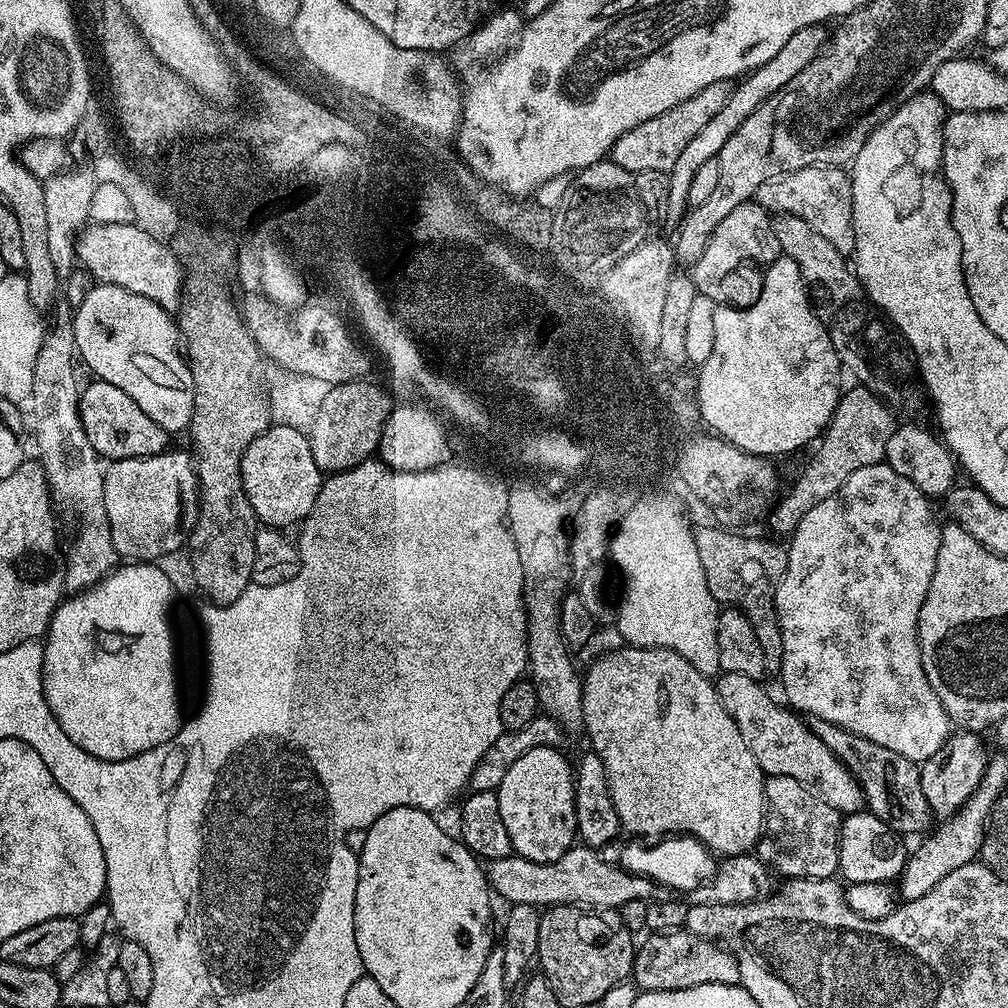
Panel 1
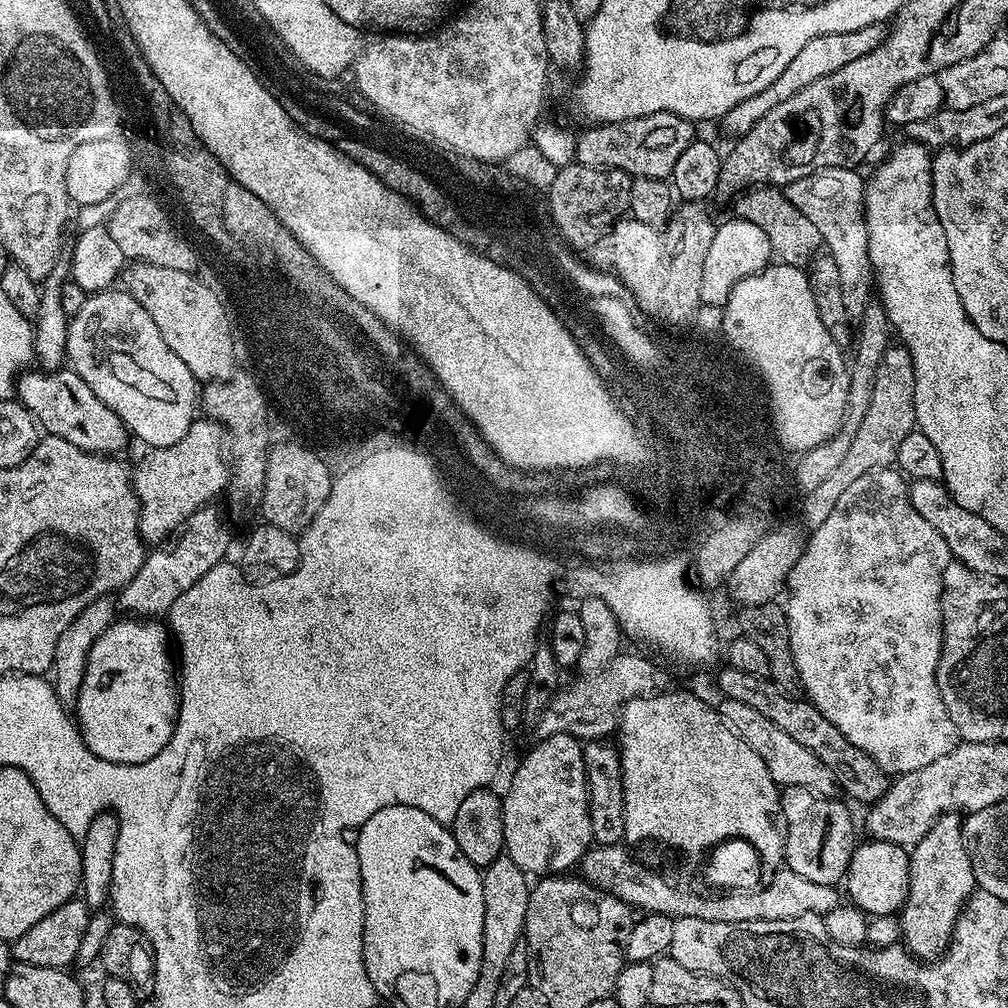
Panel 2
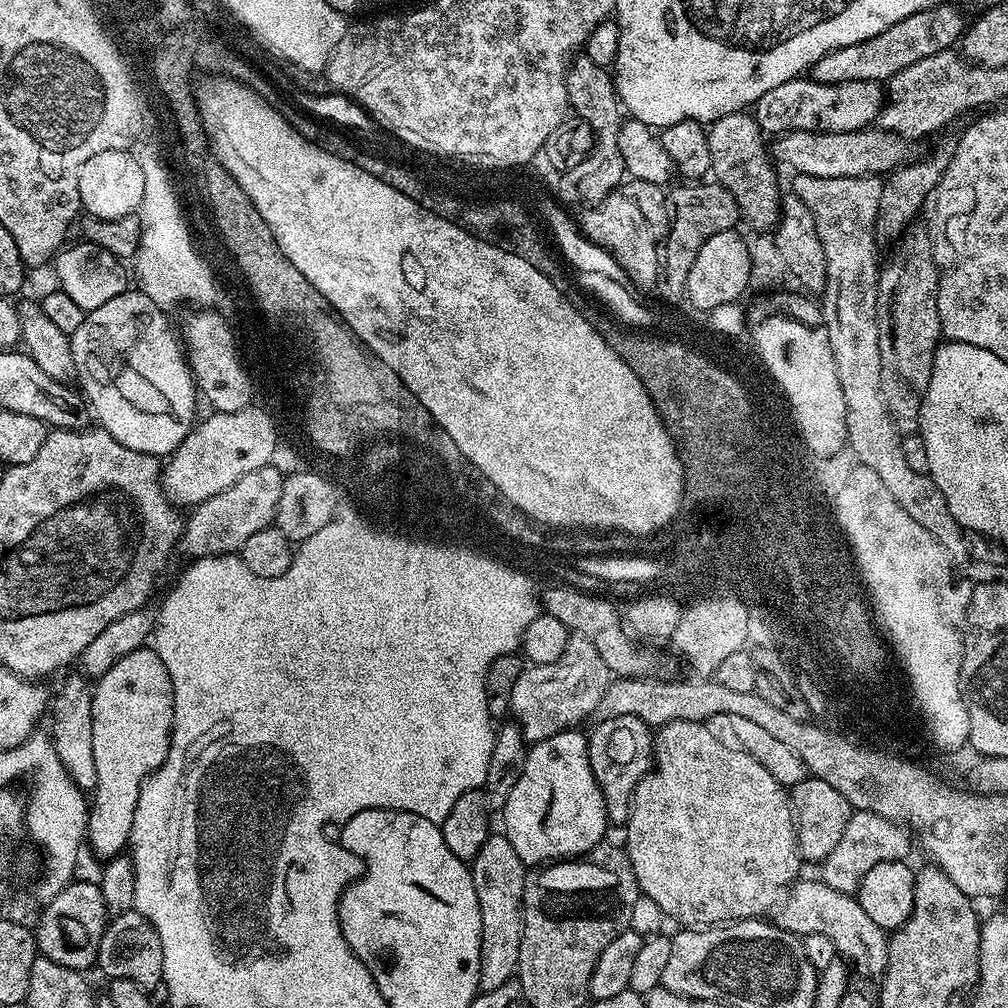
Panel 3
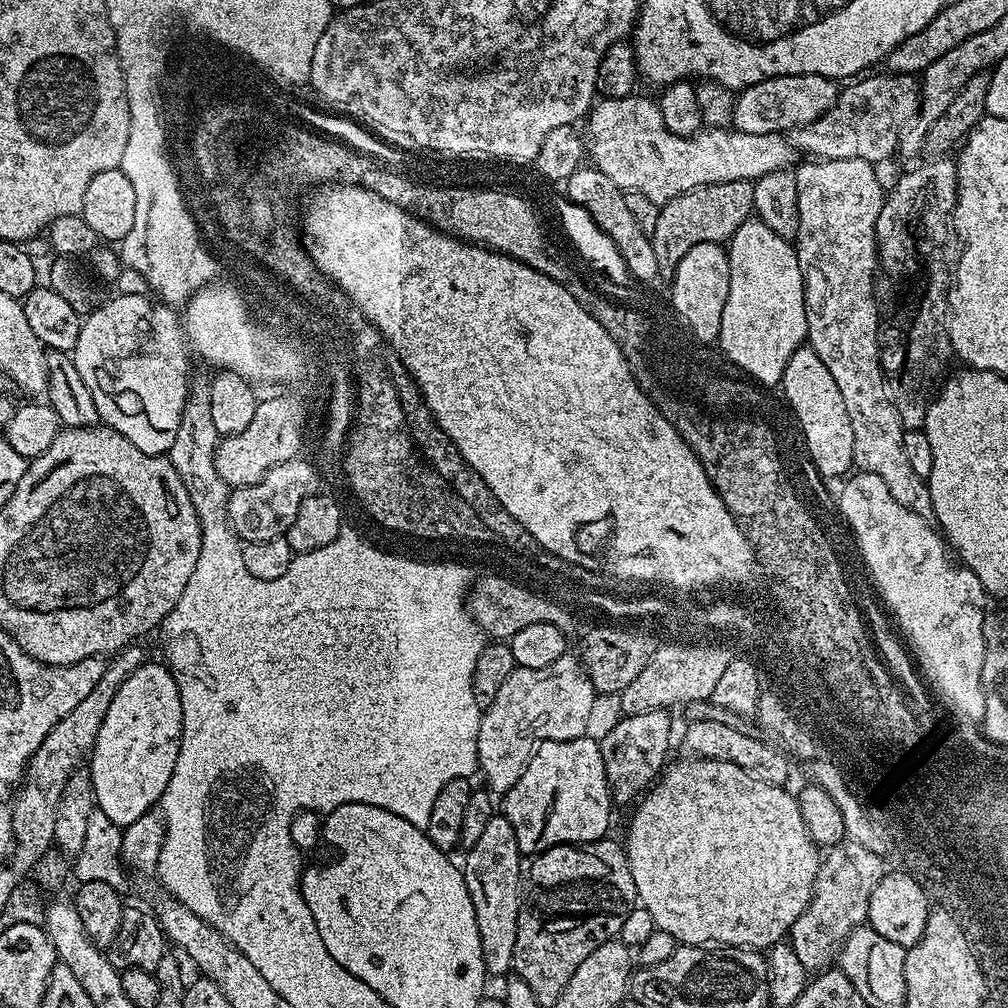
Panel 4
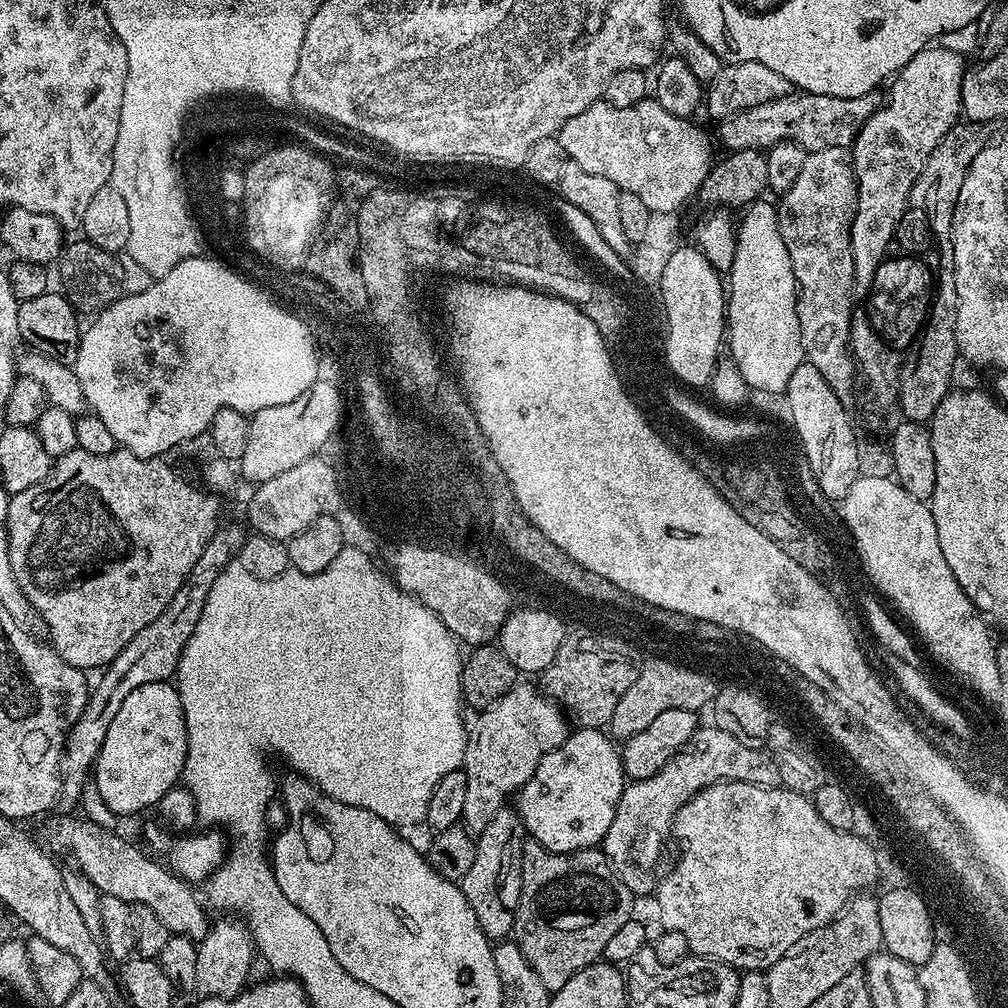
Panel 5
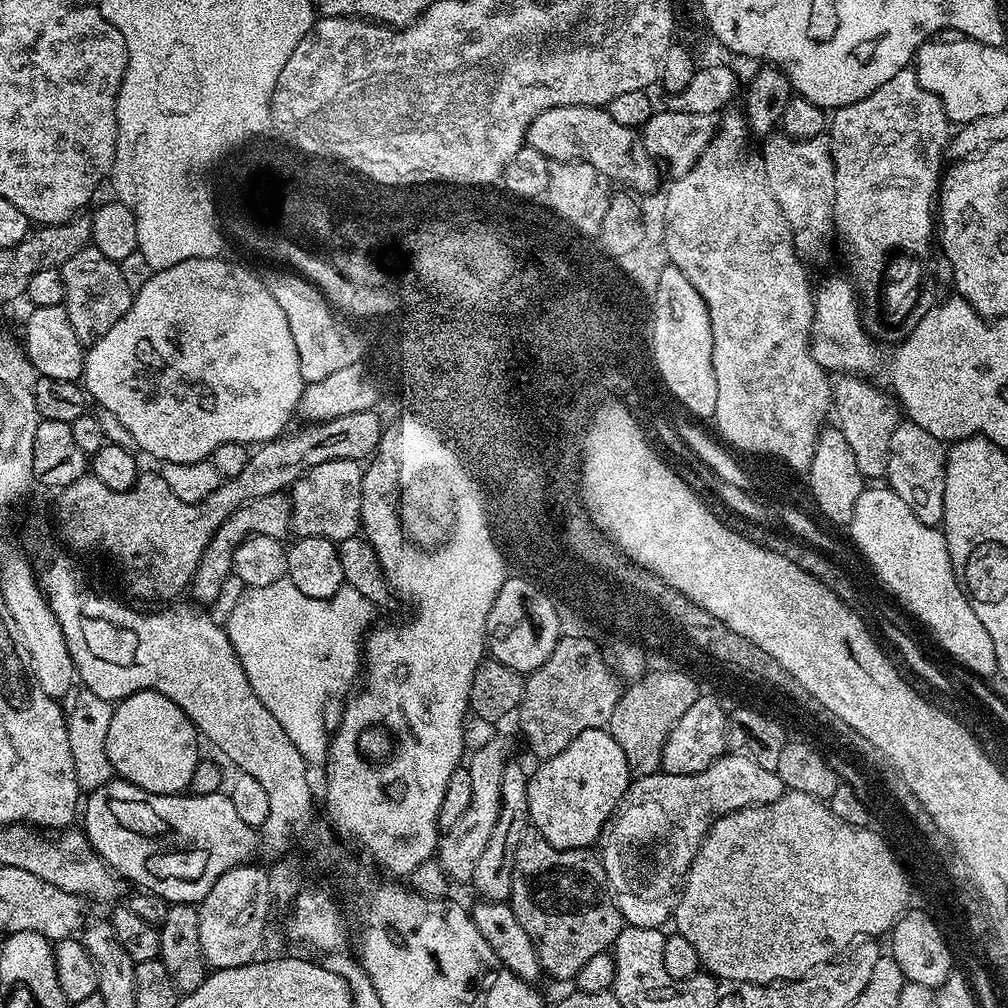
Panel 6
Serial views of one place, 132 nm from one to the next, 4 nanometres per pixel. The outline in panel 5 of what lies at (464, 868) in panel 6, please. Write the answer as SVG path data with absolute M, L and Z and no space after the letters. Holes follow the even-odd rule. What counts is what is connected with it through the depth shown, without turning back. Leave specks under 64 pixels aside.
M517 682L514 687L502 698L498 698L496 704L483 709L479 713L476 725L471 725L468 732L468 745L464 751L464 762L462 771L466 774L466 802L462 805L462 814L460 815L462 824L468 832L479 834L483 828L490 826L490 818L498 814L498 810L505 807L506 800L504 795L507 792L511 794L519 793L520 788L534 774L540 759L550 750L562 746L562 742L567 740L570 735L570 724L562 711L560 704L541 691L539 687Z

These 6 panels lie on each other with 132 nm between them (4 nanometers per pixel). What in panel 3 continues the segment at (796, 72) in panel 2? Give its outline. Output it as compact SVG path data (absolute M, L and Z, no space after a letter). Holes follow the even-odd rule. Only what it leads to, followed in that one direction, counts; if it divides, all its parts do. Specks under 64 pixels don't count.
M948 2L938 7L918 11L901 22L896 22L882 34L854 43L853 46L839 48L828 52L812 67L813 79L823 84L841 84L848 81L886 82L906 66L930 57L931 54L949 51L963 37L967 29L967 21L961 12Z

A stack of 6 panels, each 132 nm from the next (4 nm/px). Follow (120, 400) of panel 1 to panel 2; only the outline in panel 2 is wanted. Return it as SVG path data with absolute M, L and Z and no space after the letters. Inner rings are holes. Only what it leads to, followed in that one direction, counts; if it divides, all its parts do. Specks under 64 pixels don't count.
M24 370L16 377L14 396L47 435L61 436L66 438L66 442L74 442L74 446L97 454L120 454L127 446L130 433L122 418L118 418L118 414L114 414L114 410L110 410L106 402L97 398L94 390L90 390L90 386L82 382L77 372L30 371Z

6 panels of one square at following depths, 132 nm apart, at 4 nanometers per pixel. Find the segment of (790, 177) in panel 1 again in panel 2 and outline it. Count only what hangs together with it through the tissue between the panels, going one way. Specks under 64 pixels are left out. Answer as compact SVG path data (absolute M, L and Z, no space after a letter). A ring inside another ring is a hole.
M855 167L850 168L823 168L812 172L809 176L799 176L794 182L786 185L787 196L807 218L821 232L823 247L834 258L838 270L841 272L841 282L844 286L860 284L863 280L871 281L874 273L868 262L868 235L866 234L866 218L864 217L864 190L866 187L865 177L856 173Z

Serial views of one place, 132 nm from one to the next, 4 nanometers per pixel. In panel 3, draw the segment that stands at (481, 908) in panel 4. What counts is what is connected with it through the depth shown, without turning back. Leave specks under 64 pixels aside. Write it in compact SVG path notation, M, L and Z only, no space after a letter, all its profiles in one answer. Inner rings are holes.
M502 834L489 835L487 842L478 850L478 854L470 861L470 871L474 882L474 894L478 894L478 906L482 918L482 934L480 935L480 992L489 992L502 982L513 979L517 975L518 954L522 946L522 926L524 925L524 877L526 866L514 854L514 846Z

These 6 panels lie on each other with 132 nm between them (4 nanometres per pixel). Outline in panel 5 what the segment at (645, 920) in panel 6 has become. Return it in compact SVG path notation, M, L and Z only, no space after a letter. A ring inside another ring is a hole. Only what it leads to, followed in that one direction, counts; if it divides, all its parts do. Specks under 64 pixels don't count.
M697 727L691 740L672 755L658 774L625 783L624 793L614 810L614 822L610 822L610 830L604 835L602 851L614 874L633 894L653 891L652 871L660 864L660 855L668 836L670 840L670 829L678 810L707 784L719 784L721 780L737 780L763 788L780 784L780 771L767 751L734 738L734 734L726 734L721 728L707 727Z

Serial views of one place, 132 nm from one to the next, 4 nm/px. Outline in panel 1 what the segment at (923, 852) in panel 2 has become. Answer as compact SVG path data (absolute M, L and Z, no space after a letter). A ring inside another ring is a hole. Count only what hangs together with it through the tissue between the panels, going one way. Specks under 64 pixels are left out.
M953 731L940 751L919 765L918 775L922 782L922 794L926 794L926 802L933 817L955 816L956 811L966 802L966 798L970 798L970 794L974 794L976 787L982 782L982 774L990 758L988 754L984 754L984 744L980 739L975 732Z

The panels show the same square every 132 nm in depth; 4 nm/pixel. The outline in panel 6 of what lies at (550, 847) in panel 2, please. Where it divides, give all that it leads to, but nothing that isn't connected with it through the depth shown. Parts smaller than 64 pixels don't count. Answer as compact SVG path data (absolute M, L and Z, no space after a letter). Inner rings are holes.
M603 728L582 730L561 753L543 761L539 767L528 778L531 827L538 829L542 838L558 849L588 848L596 839L597 843L630 783L622 746Z

